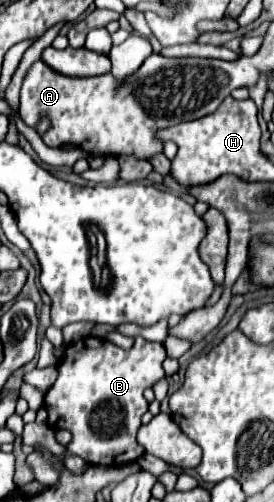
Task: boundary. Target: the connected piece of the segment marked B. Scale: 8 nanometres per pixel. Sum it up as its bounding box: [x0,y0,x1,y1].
[45,336,165,466]

